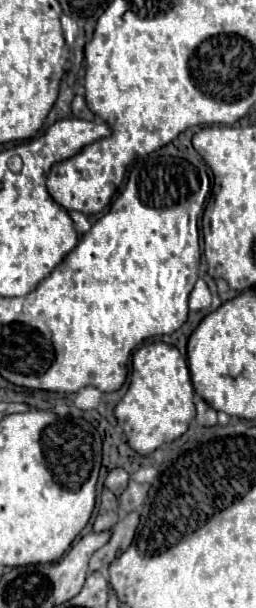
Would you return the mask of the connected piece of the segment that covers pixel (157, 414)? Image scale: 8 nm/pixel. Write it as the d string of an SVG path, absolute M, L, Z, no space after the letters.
M151 342L143 344L133 354L131 384L127 394L119 400L115 416L129 446L139 454L151 454L161 446L161 442L173 442L187 432L191 420L195 418L193 384L187 362L175 346Z

